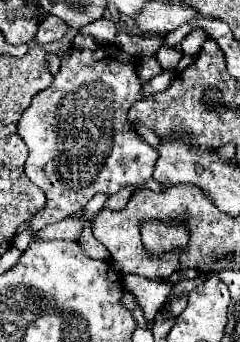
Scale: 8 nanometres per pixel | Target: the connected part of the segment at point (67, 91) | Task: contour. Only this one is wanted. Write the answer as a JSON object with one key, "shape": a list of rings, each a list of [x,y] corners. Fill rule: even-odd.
{"shape":[[[115,44],[103,46],[99,50],[71,46],[61,56],[61,68],[55,74],[53,84],[33,96],[31,108],[21,116],[17,126],[19,136],[29,148],[25,174],[47,196],[45,208],[29,220],[29,230],[39,230],[67,216],[75,216],[99,192],[111,196],[127,186],[133,186],[135,190],[145,190],[145,182],[153,178],[153,168],[159,152],[139,136],[139,132],[127,118],[129,108],[135,102],[147,98],[143,94],[145,84],[147,80],[137,76],[137,58],[123,52]]]}

